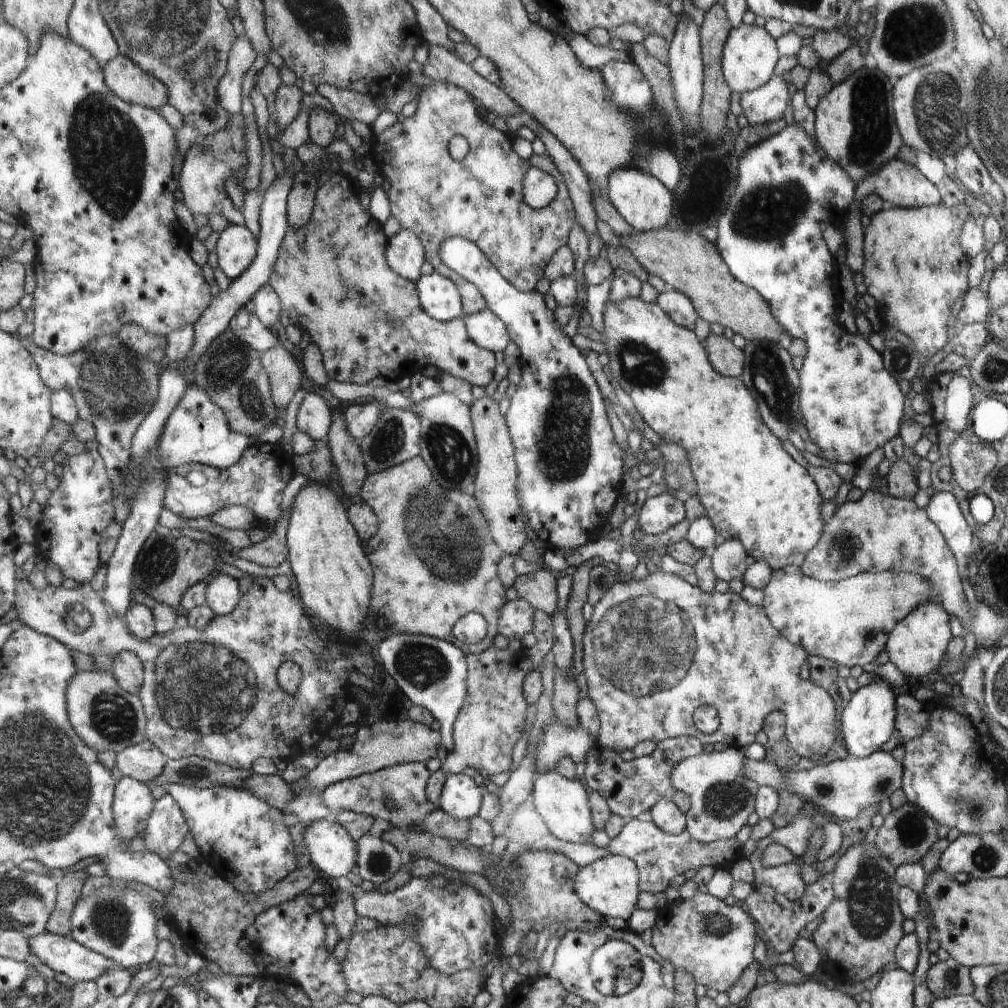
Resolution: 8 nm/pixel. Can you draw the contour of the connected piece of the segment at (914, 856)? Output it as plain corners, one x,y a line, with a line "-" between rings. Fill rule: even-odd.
905,803
904,806
892,810
890,814
885,816
884,824
876,834
875,846
896,868
906,864
920,863
924,854
930,850
930,846
939,840
938,828
938,822
928,818
926,812
922,812
914,804

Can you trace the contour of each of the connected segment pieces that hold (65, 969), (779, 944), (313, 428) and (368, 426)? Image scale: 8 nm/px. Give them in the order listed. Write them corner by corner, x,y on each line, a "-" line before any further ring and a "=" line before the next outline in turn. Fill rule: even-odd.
46,932
30,937
34,954
50,969
68,975
72,983
98,981
106,972
114,972
122,964
107,958
104,954
90,950
69,936
=
829,877
818,878
814,884
808,884
804,892
804,896
798,901
790,901
786,896
779,894
766,884
753,885
753,893
746,900
746,906
750,912
750,918
754,918
754,922
758,924
758,930
762,932
763,939
766,944
770,944
775,952
784,954
792,949
805,926
821,918
824,910
828,908
828,904
833,902
834,892
833,885
=
308,393
296,416
298,431
308,434
314,441
325,441
331,426
331,412
322,396
=
376,399
375,402
367,402
348,406
345,414
345,422
348,424
350,435
358,442
370,434
377,425
378,418
381,417
382,401

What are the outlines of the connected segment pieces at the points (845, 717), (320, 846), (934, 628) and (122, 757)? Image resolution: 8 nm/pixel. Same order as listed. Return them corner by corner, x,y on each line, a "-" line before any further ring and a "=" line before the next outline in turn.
878,680
868,686
860,688
852,693
850,702
842,712
842,748
846,749
849,756
854,758
869,757
870,754
878,752
882,744
892,736
894,732
894,720
897,720
897,710
894,700
898,691
888,681
=
330,817
316,820
306,828
304,844
315,871
337,879
350,876
357,867
357,844
=
926,602
910,613
904,621
898,622
886,642
887,660
892,662
905,677
929,676
936,678
937,671
945,662
951,635
948,612
939,603
=
149,740
116,753
116,766
124,777
144,783
156,780
164,772
166,762
167,757

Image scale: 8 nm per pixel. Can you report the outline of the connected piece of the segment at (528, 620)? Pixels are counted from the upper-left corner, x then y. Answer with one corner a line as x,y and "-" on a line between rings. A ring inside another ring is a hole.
519,597
504,602
498,618
498,633
507,640
515,638
522,642
523,636
533,630
534,612
532,606

